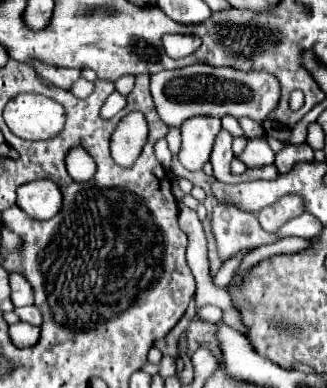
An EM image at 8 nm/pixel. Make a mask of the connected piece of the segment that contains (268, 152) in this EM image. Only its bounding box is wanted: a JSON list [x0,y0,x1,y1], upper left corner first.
[236,133,274,165]

